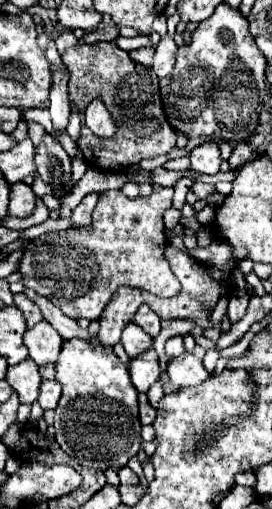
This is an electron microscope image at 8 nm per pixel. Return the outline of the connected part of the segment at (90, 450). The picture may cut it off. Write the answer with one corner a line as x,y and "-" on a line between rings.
68,339
62,345
60,357
56,361
56,381
62,385
62,397
56,407
56,443
62,447
68,457
78,461
82,467
90,469
122,469
130,457
138,455
140,451
140,417
138,417
138,391
134,389
128,373
128,365
122,363
112,347
106,347
98,341
84,341
84,339

